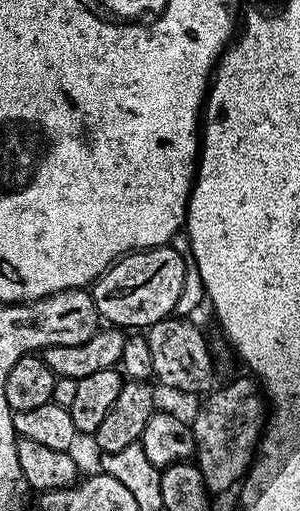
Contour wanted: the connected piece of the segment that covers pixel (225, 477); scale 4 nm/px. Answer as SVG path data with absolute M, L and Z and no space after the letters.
M246 379L235 380L224 388L216 387L200 403L199 413L190 423L191 432L195 436L193 460L205 478L208 492L212 494L227 492L231 487L234 489L246 477L257 455L259 438L263 435L265 396L254 379Z

